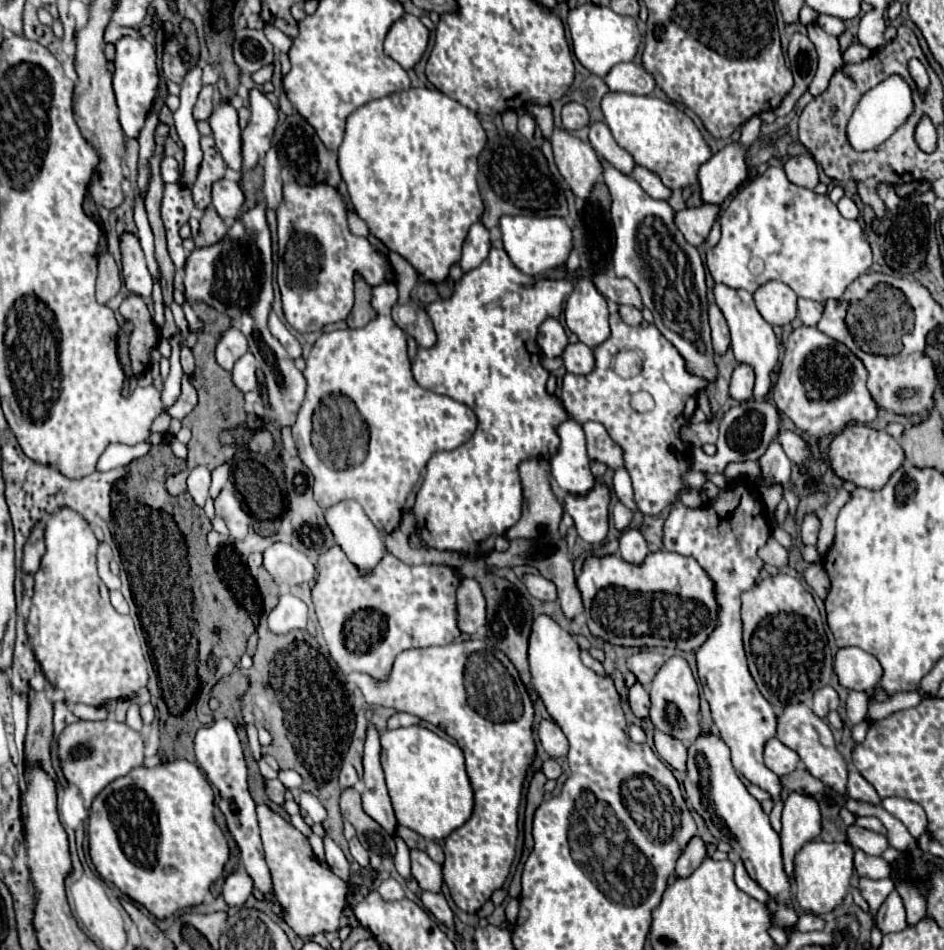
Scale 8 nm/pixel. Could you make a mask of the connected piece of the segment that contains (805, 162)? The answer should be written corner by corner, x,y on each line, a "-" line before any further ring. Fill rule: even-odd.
808,154
790,158
790,160
786,162
784,170
786,170
788,180
790,180
792,184
796,184
796,186
814,190
816,184
820,182
820,180
818,180
818,166
816,166
814,158
808,156

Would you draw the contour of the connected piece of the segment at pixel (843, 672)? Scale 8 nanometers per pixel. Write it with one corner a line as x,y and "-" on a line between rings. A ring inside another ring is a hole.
840,648
834,658
834,670
844,688
862,690
866,694
874,692
882,678
882,666
874,654
862,648

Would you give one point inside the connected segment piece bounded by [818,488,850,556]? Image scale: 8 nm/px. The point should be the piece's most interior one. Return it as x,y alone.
828,514

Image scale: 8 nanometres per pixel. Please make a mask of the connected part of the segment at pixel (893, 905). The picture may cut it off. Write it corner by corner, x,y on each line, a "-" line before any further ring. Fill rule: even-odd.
896,890
886,898
886,902
882,904
882,908
876,914
876,926
880,928
882,934
888,932
900,932
906,928
906,912
902,906
900,896
896,894

